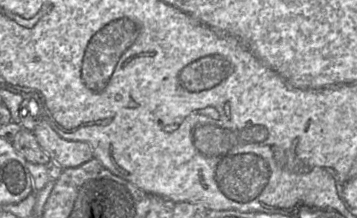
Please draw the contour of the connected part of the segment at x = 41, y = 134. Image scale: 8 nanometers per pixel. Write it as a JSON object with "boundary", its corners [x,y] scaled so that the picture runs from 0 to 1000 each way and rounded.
{"boundary":[[[123,541],[106,555],[92,615],[140,729],[174,775],[218,766],[261,725],[246,656],[174,633]]]}

